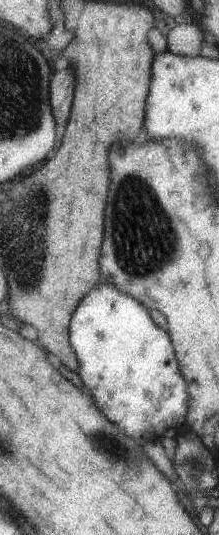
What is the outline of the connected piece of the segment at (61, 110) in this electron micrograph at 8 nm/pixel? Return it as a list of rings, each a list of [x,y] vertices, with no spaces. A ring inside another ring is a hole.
[[[69,65],[61,71],[54,72],[51,83],[50,101],[54,109],[54,117],[60,123],[60,133],[58,133],[58,142],[64,133],[70,121],[73,101],[76,93],[76,76],[74,69]]]

